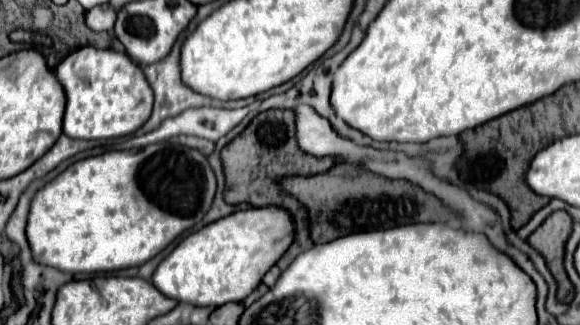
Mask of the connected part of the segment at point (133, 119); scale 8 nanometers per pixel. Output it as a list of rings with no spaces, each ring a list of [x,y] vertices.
[[[83,46],[71,52],[55,72],[67,94],[63,132],[69,138],[119,138],[133,134],[149,120],[153,110],[153,90],[143,70],[127,54]]]

